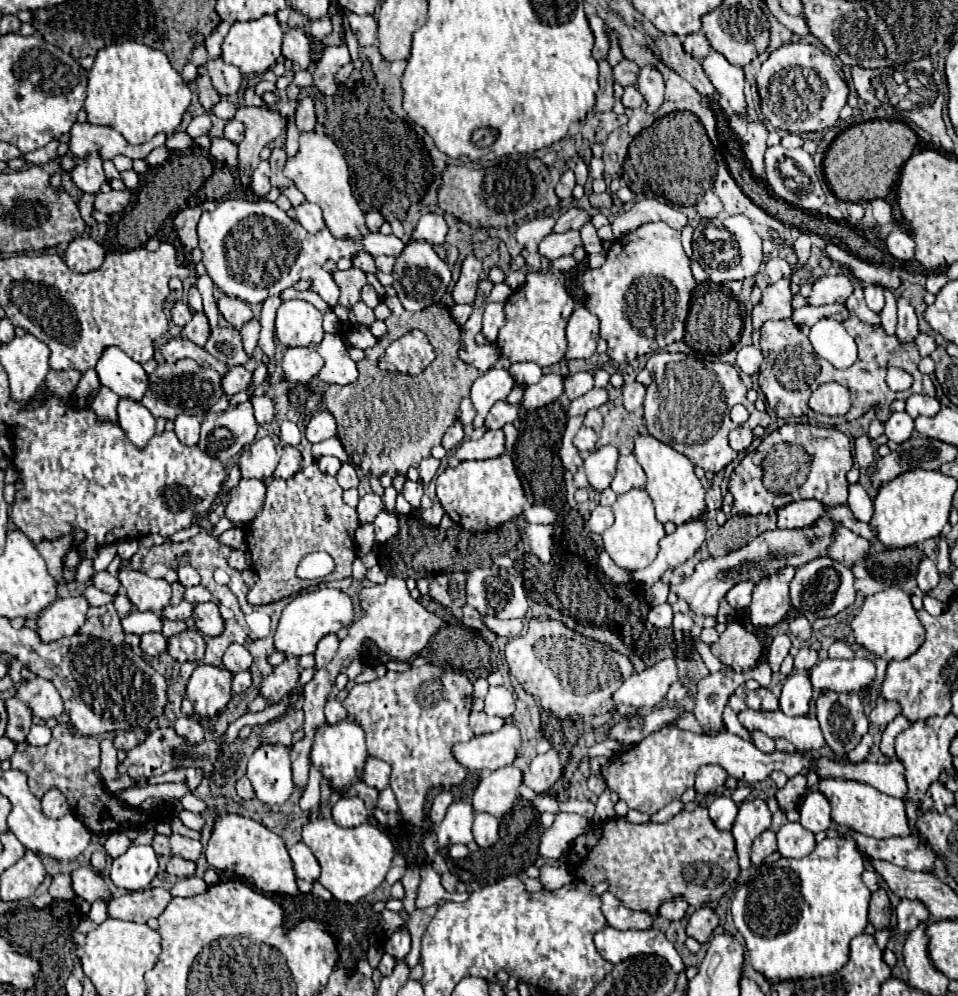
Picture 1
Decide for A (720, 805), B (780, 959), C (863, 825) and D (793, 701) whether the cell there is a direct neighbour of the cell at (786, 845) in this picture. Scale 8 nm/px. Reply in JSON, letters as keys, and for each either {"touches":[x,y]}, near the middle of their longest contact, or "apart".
{"A":"apart","B":{"touches":[800,857]},"C":"apart","D":"apart"}

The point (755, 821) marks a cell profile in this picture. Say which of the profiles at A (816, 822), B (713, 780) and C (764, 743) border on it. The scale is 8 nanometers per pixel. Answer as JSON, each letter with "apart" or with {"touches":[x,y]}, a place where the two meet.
{"A":"apart","B":"apart","C":"apart"}

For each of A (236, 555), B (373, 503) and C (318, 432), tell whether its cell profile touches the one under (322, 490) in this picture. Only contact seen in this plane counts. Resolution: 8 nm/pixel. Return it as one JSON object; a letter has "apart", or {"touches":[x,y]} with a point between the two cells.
{"A":{"touches":[251,557]},"B":{"touches":[357,516]},"C":"apart"}

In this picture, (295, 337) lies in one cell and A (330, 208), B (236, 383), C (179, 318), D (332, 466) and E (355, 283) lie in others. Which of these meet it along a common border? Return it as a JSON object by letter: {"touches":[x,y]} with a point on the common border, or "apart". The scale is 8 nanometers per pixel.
{"A":"apart","B":"apart","C":"apart","D":"apart","E":"apart"}

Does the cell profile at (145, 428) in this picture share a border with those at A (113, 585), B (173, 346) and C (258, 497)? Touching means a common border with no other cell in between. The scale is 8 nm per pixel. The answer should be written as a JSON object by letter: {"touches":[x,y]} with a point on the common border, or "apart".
{"A":"apart","B":"apart","C":"apart"}

